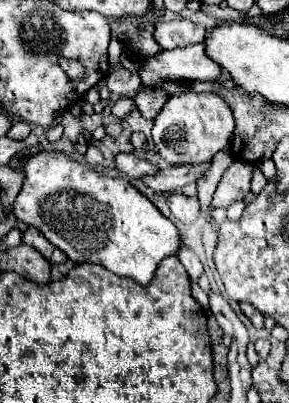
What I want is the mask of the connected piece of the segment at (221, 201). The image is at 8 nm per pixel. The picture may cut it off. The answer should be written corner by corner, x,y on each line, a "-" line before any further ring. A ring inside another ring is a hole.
236,160
218,182
218,188
212,198
214,208
228,208
232,202
242,200
250,194
250,180
252,180
254,164

